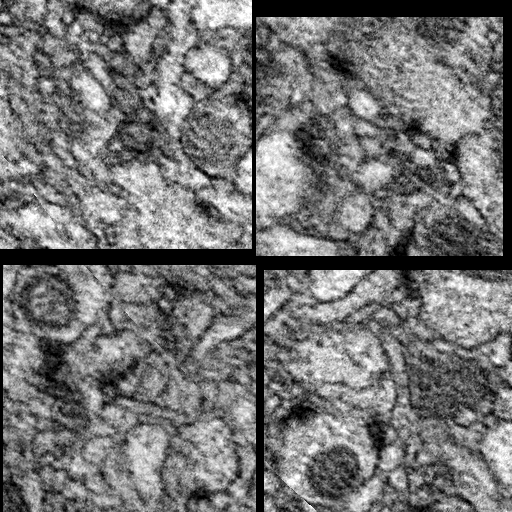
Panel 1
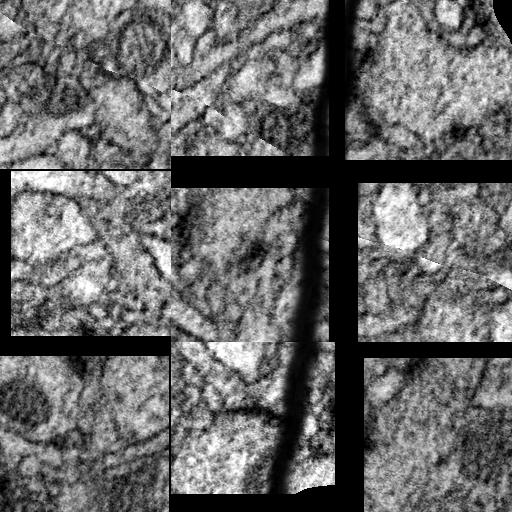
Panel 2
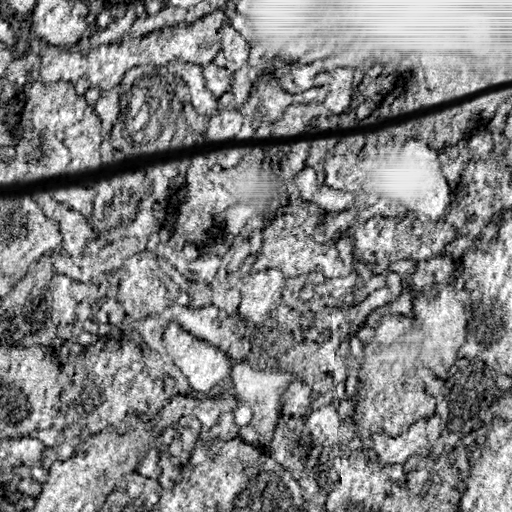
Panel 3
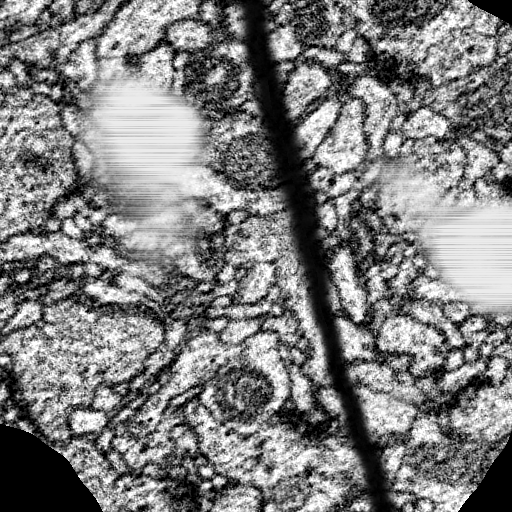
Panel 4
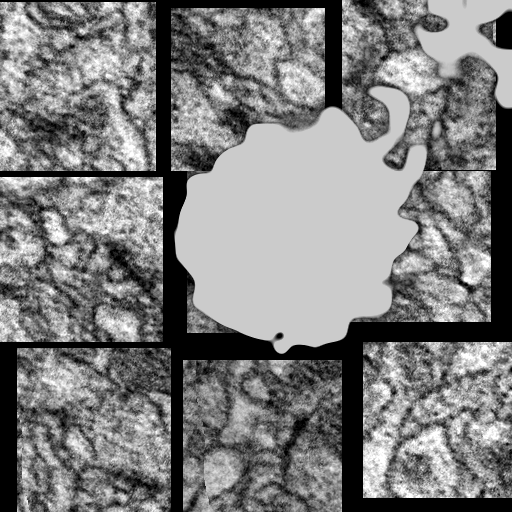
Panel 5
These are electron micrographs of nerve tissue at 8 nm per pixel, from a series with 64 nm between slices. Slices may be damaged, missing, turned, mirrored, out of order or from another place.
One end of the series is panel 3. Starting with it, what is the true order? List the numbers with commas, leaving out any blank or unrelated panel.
3, 5, 2, 1, 4

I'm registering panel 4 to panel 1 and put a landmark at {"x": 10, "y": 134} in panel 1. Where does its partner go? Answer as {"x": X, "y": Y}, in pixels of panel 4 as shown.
{"x": 135, "y": 332}

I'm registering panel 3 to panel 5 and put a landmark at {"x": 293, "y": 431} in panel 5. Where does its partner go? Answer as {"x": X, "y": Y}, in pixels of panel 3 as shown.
{"x": 255, "y": 442}

